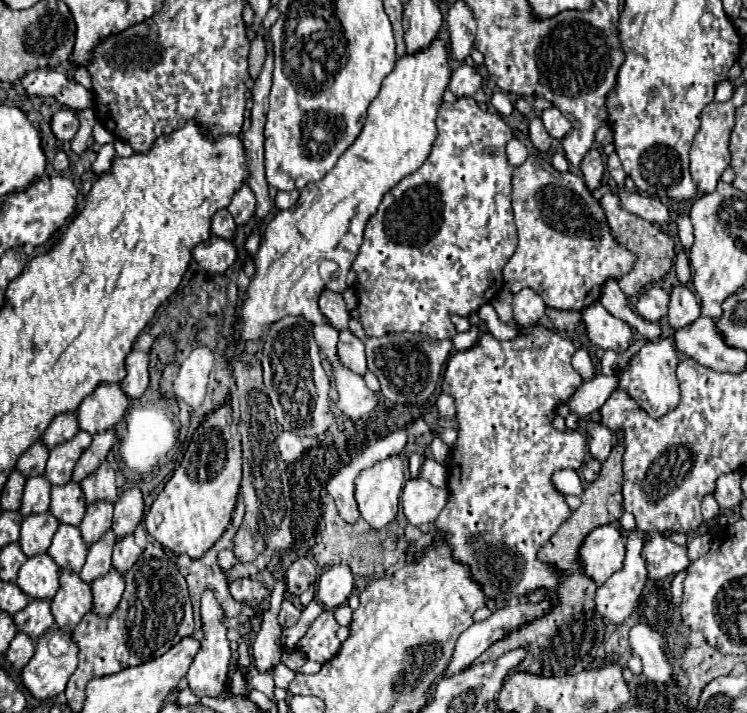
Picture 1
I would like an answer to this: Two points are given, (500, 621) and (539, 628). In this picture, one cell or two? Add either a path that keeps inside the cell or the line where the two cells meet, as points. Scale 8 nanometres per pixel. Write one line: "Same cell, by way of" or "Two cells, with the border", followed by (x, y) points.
Two cells, with the border (489, 647), (502, 639), (506, 633), (511, 633), (522, 627), (523, 624), (544, 615), (546, 611), (550, 610), (551, 603)

